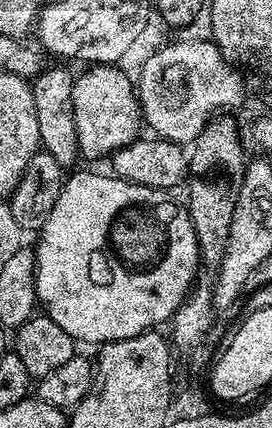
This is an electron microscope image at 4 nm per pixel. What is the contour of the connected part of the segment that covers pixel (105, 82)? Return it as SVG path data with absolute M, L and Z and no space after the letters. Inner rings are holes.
M98 68L79 73L73 83L73 119L77 119L77 143L84 158L95 157L98 153L110 155L116 149L130 145L136 140L141 114L139 98L130 89L119 85L115 77L99 77Z

